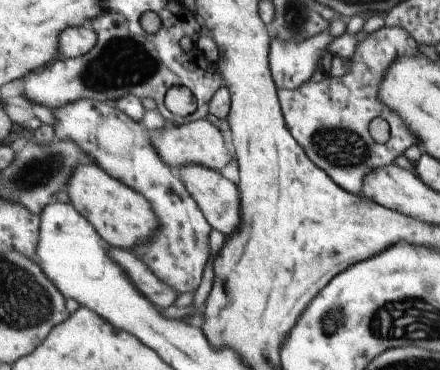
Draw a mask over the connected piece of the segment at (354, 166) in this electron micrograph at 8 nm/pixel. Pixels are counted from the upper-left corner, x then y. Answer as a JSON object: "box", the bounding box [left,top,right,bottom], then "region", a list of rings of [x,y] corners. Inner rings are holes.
{"box":[276,26,421,194],"region":[[[384,26],[356,42],[356,47],[350,57],[351,68],[346,74],[339,77],[325,76],[317,82],[307,79],[301,86],[293,90],[276,89],[283,120],[289,134],[303,148],[307,158],[317,168],[325,172],[339,188],[351,194],[360,194],[360,186],[365,175],[374,171],[374,168],[388,166],[389,163],[393,162],[393,159],[402,155],[406,148],[415,144],[415,138],[401,124],[401,119],[387,110],[387,107],[377,98],[376,92],[381,77],[384,75],[384,70],[389,63],[392,63],[393,59],[399,59],[403,55],[421,55],[417,52],[417,45],[413,37],[404,28]],[[375,116],[384,118],[389,124],[389,139],[383,144],[375,143],[367,133],[367,125]]]}

